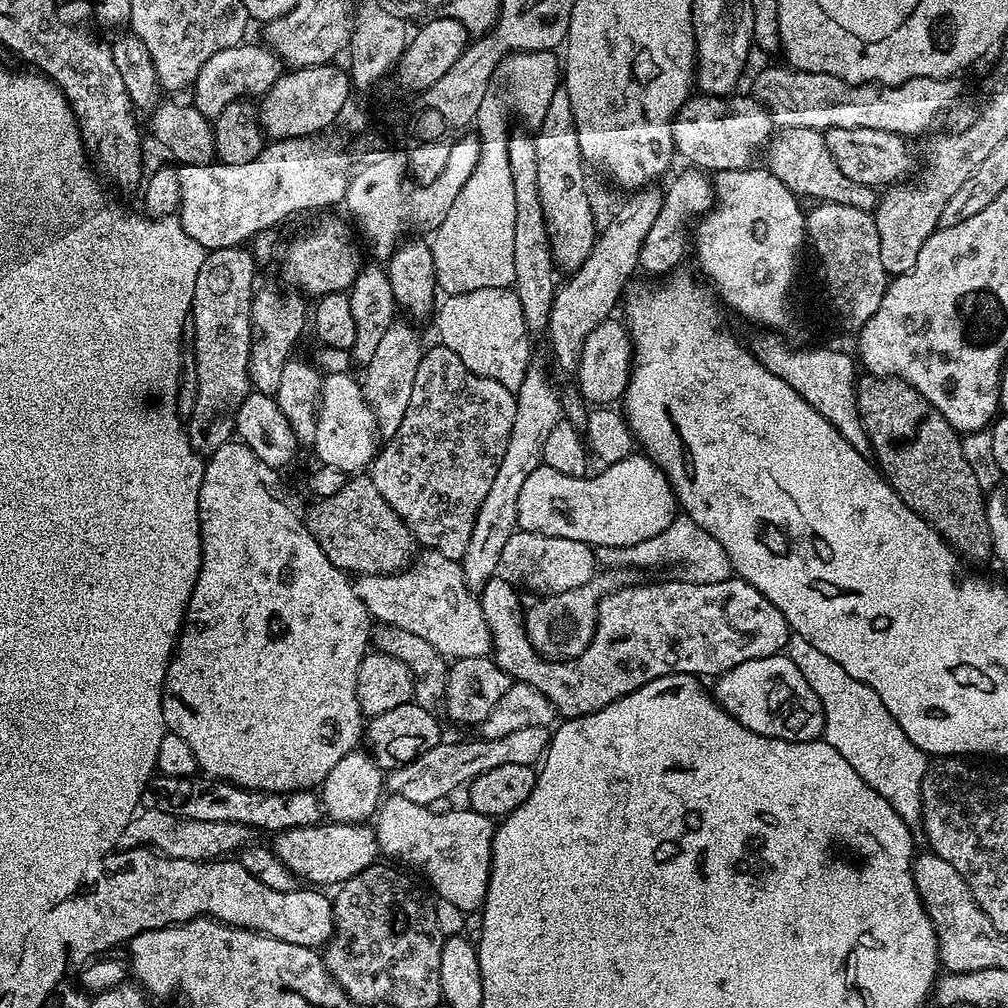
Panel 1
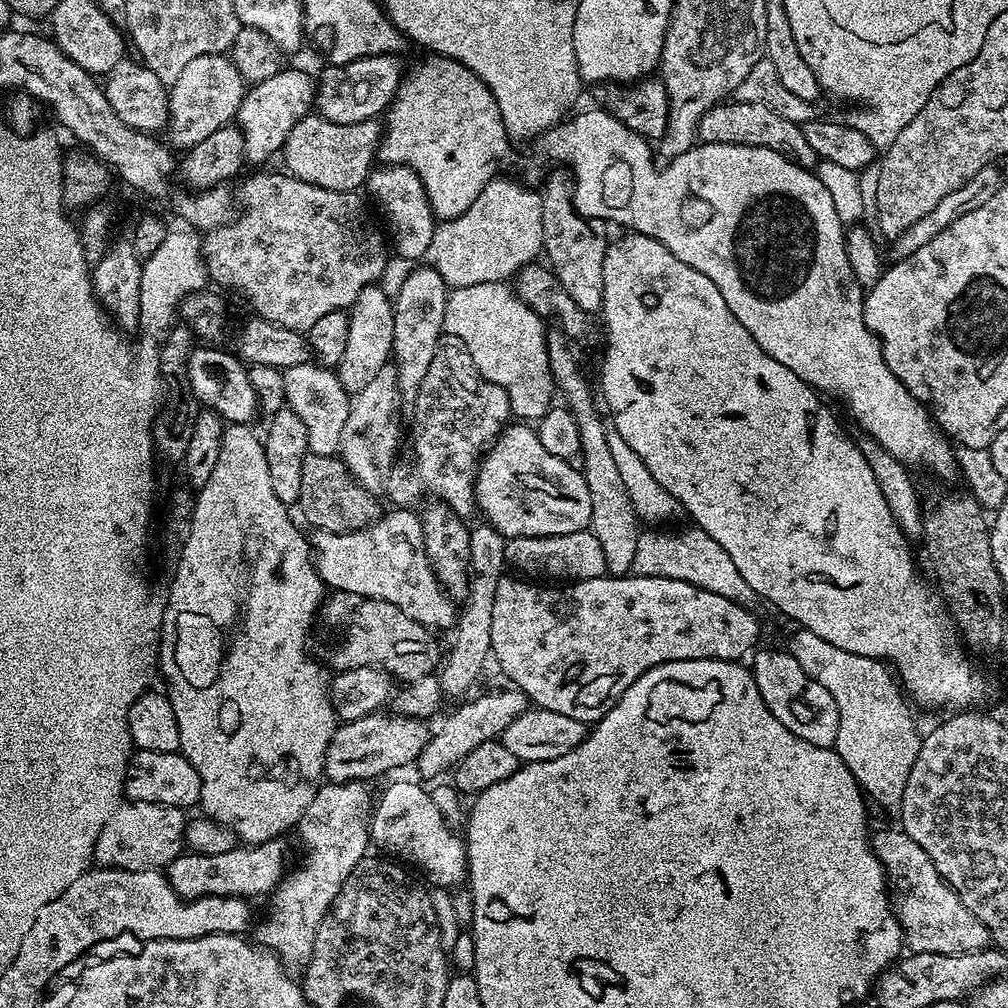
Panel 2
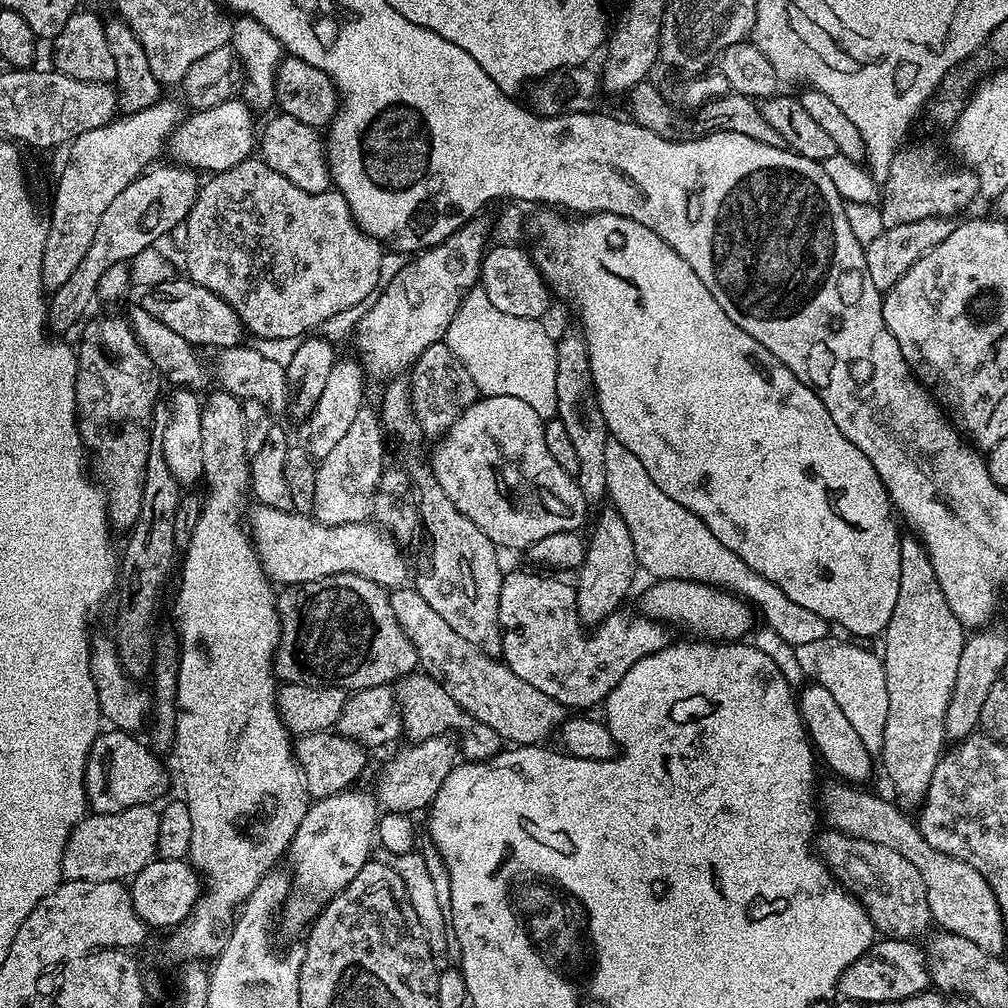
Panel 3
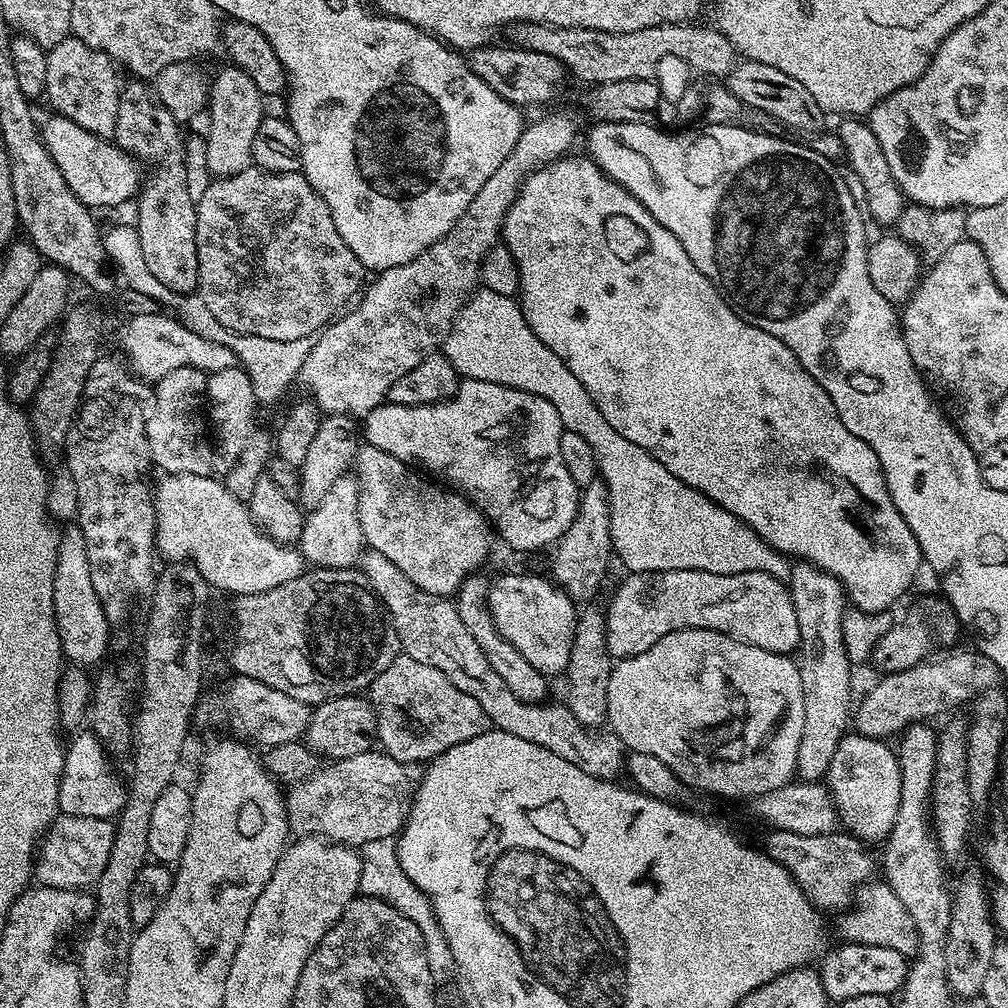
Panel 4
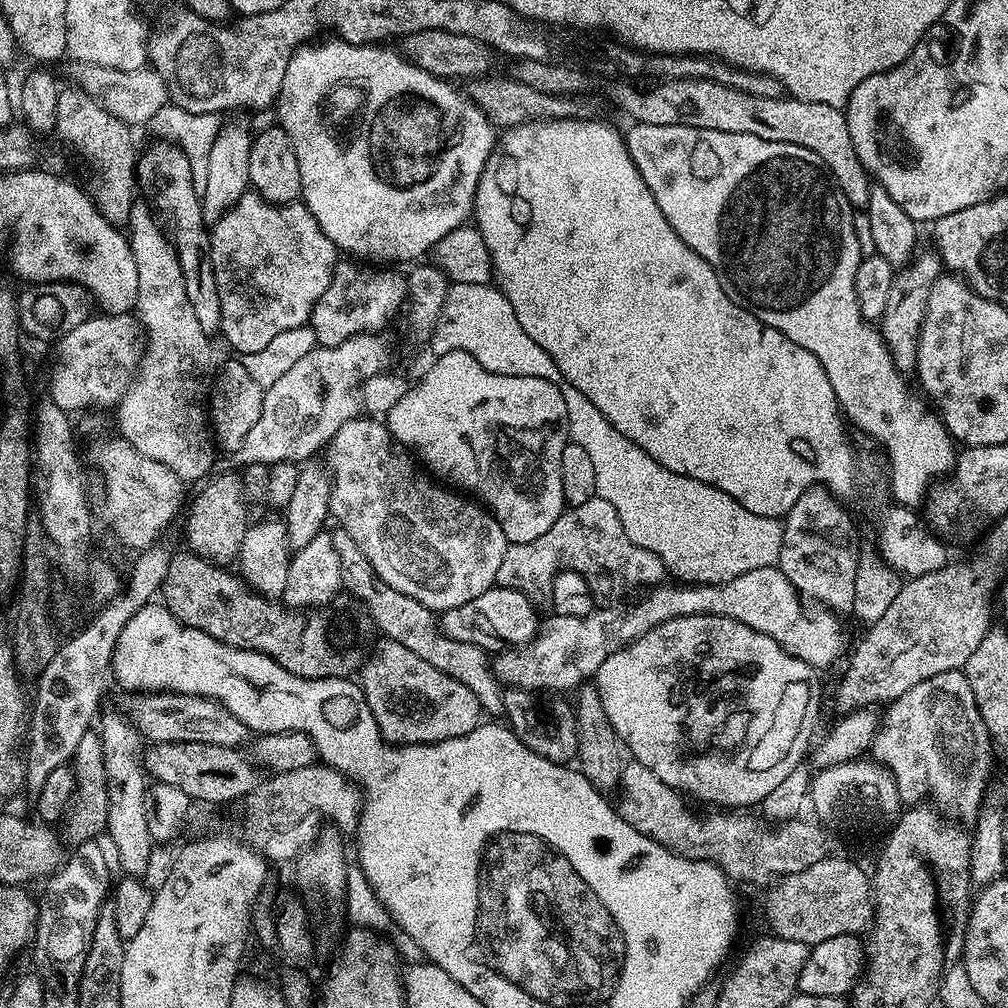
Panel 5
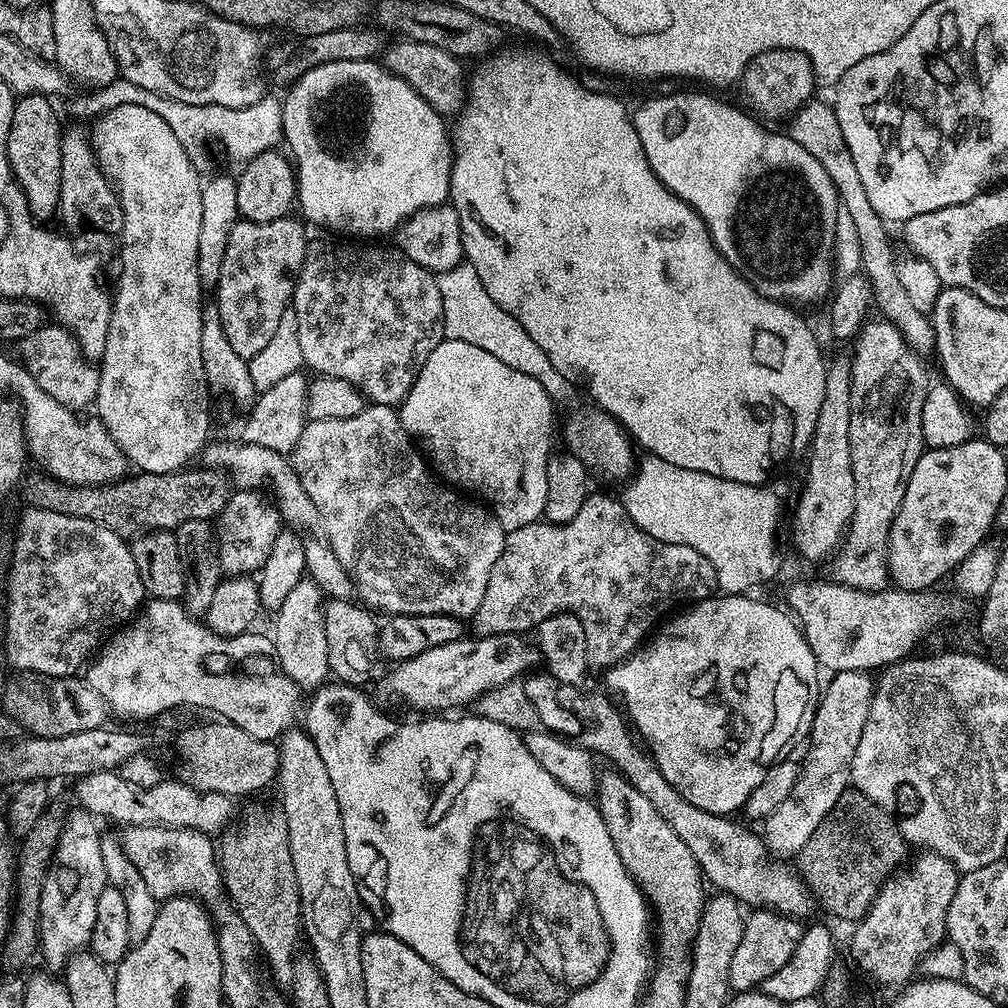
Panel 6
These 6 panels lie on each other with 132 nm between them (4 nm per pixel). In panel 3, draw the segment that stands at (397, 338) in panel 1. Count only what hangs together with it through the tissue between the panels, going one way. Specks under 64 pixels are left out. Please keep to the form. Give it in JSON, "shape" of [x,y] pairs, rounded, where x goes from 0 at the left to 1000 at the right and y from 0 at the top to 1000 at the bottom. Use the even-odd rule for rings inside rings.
{"shape":[[[363,403],[355,415],[351,415],[347,428],[335,438],[335,442],[331,442],[331,446],[314,459],[309,511],[316,520],[339,522],[359,520],[370,515],[373,487],[383,466],[381,437],[383,430],[376,412]]]}

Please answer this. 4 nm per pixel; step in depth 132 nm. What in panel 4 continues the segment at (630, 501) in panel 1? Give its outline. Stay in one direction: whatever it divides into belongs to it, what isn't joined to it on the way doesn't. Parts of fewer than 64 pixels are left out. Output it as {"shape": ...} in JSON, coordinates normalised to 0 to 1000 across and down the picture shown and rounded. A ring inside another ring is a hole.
{"shape":[[[457,376],[451,391],[434,401],[399,403],[382,399],[359,414],[359,433],[364,440],[402,458],[414,456],[422,469],[430,468],[425,469],[430,473],[441,472],[449,485],[459,489],[480,509],[495,535],[497,532],[516,548],[551,541],[571,512],[573,485],[562,467],[556,445],[560,429],[554,407],[542,395],[477,377]]]}

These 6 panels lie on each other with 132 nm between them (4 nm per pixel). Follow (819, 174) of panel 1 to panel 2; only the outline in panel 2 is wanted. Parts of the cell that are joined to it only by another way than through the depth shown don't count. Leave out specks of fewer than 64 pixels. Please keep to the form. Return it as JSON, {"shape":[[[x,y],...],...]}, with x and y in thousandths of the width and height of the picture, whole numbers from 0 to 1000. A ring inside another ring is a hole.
{"shape":[[[733,97],[723,98],[700,109],[690,125],[690,134],[700,143],[739,143],[768,149],[788,160],[793,167],[805,168],[806,162],[812,159],[804,141],[800,141],[800,133],[795,124],[784,121],[784,117],[776,117],[776,113],[768,113],[764,105],[736,101]]]}

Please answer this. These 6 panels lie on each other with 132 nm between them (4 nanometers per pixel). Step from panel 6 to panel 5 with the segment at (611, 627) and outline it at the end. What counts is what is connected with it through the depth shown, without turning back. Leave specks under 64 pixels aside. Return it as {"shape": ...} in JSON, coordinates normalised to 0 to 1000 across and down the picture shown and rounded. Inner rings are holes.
{"shape":[[[592,491],[585,498],[577,498],[577,502],[561,503],[554,518],[550,518],[542,530],[530,534],[530,538],[505,540],[494,562],[492,579],[514,585],[532,597],[535,591],[547,592],[552,570],[562,566],[580,571],[591,589],[605,586],[611,575],[623,583],[639,585],[656,578],[661,571],[657,554],[645,550],[645,546],[637,546],[637,542],[629,542],[629,538],[621,534],[621,526],[617,526],[613,506]]]}

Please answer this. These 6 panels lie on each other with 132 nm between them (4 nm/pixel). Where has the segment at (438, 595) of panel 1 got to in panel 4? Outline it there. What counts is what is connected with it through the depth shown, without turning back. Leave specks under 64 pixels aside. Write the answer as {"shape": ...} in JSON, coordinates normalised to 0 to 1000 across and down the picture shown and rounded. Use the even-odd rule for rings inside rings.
{"shape":[[[163,470],[153,480],[153,499],[155,502],[154,547],[163,558],[187,557],[193,562],[206,578],[218,587],[231,587],[231,592],[251,591],[272,581],[280,581],[296,573],[304,565],[304,557],[293,543],[277,540],[269,536],[258,523],[250,517],[246,501],[224,482],[223,477],[213,472],[200,470]]]}

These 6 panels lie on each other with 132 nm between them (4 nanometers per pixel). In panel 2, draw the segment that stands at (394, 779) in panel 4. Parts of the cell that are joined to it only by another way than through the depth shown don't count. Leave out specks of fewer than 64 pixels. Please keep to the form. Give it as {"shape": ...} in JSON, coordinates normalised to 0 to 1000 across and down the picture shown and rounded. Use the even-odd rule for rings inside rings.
{"shape":[[[504,681],[501,687],[484,687],[473,694],[468,693],[453,697],[449,701],[452,703],[438,716],[437,723],[434,726],[432,723],[426,729],[425,739],[411,759],[412,765],[417,765],[423,773],[429,774],[440,765],[443,767],[451,763],[456,754],[462,752],[466,744],[470,744],[470,740],[478,740],[478,736],[493,733],[500,727],[502,720],[506,720],[506,716],[510,716],[510,712],[514,712],[514,708],[518,708],[526,700],[524,689],[511,681]]]}

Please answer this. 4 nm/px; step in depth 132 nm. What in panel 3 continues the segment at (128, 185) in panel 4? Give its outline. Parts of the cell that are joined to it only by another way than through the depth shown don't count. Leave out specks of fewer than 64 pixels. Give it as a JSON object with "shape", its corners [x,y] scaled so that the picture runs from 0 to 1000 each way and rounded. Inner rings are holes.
{"shape":[[[231,97],[216,105],[191,110],[188,114],[191,115],[184,114],[180,118],[167,137],[165,151],[171,154],[168,156],[174,162],[202,173],[213,173],[228,169],[251,154],[256,143],[255,116],[241,98]]]}

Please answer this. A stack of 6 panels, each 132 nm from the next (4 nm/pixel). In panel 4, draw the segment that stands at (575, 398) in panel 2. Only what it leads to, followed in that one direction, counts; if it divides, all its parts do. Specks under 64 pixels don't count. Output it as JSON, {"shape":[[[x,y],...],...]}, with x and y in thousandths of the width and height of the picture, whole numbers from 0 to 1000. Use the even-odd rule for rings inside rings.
{"shape":[[[583,601],[579,608],[572,610],[567,624],[567,640],[565,641],[565,657],[562,664],[563,684],[559,693],[563,699],[565,708],[577,716],[577,720],[591,724],[595,717],[603,714],[603,689],[605,688],[605,669],[609,653],[603,648],[601,637],[601,613],[596,604]]]}

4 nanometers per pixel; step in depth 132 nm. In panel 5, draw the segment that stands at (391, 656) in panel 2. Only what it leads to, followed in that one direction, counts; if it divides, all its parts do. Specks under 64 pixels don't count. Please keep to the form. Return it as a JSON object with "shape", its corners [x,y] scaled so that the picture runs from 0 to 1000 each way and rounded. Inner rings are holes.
{"shape":[[[176,547],[168,559],[168,565],[165,566],[161,584],[163,602],[170,611],[177,613],[177,617],[181,617],[183,622],[200,625],[208,629],[208,633],[227,639],[230,643],[243,643],[264,649],[272,653],[276,661],[280,661],[293,671],[314,675],[332,671],[345,673],[356,668],[366,650],[367,640],[370,638],[369,627],[371,631],[374,626],[369,611],[361,604],[357,596],[352,595],[350,591],[338,589],[329,596],[327,601],[318,601],[303,610],[301,606],[287,605],[281,598],[259,591],[257,587],[251,587],[237,570],[229,571],[226,566],[225,563],[211,562],[190,547]]]}

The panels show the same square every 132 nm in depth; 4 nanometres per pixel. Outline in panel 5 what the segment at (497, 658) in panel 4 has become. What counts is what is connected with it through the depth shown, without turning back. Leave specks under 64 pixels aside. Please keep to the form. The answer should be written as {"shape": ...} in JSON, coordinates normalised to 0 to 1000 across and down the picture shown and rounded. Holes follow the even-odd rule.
{"shape":[[[501,682],[499,709],[504,710],[506,719],[512,731],[530,748],[548,754],[551,758],[563,758],[571,754],[573,744],[573,724],[571,723],[571,707],[568,699],[560,692],[540,692],[535,694],[532,687],[522,683]]]}

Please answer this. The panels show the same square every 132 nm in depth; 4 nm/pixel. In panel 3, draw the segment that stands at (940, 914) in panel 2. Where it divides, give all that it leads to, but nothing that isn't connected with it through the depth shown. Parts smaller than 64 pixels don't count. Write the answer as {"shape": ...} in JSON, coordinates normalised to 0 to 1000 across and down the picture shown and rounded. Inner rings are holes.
{"shape":[[[828,823],[818,826],[812,833],[813,852],[820,857],[830,875],[860,903],[874,930],[908,934],[913,931],[909,929],[916,930],[922,924],[920,921],[926,920],[923,895],[919,895],[919,875],[915,875],[911,859],[899,855],[899,851],[895,851],[891,843],[883,843],[883,839],[871,839],[871,835],[859,835]]]}

